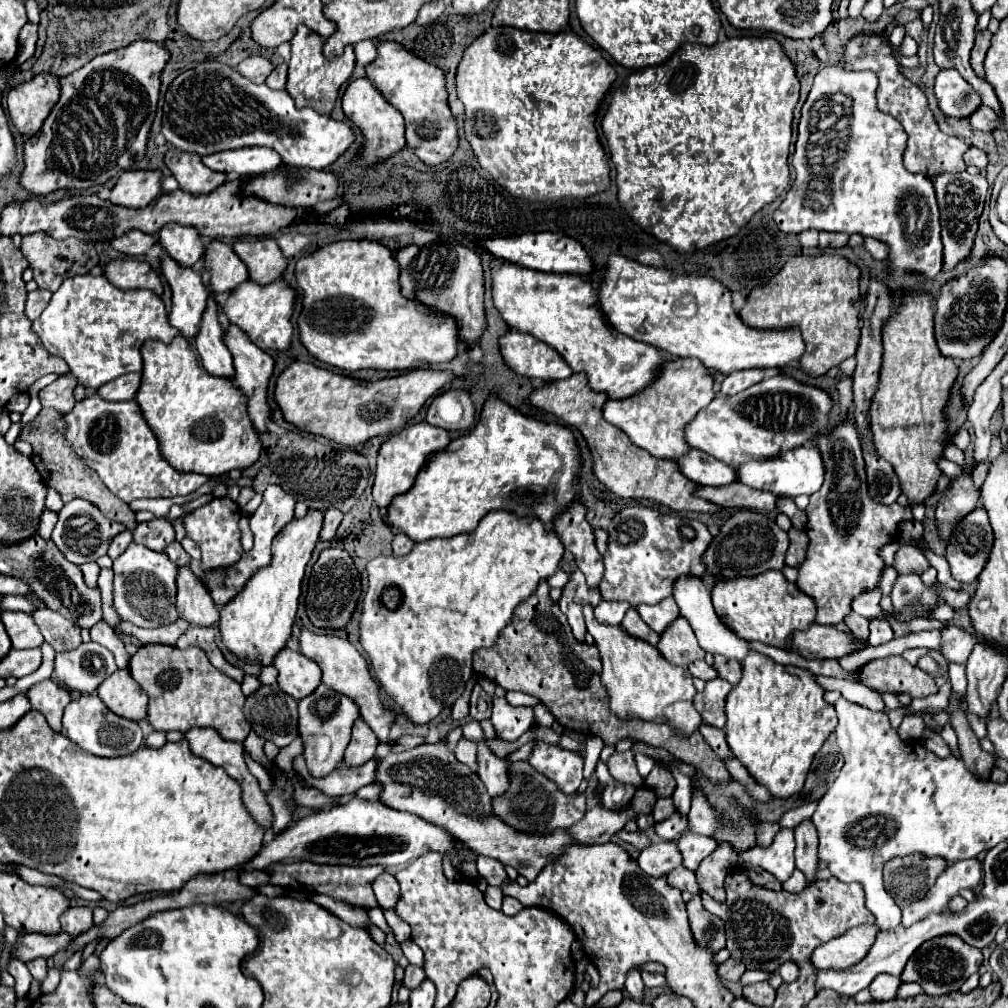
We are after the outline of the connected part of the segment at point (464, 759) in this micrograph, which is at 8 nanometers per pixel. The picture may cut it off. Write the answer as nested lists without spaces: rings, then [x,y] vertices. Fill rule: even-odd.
[[[462,737],[460,743],[458,743],[458,747],[456,747],[456,751],[454,751],[454,755],[456,755],[456,759],[460,763],[470,765],[472,773],[478,771],[478,751],[476,751],[476,745],[472,745],[472,741],[468,741],[468,739]]]

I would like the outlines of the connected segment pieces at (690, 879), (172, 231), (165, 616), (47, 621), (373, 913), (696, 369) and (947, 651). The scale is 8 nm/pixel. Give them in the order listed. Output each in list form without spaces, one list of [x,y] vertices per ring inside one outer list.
[[[682,865],[676,867],[670,875],[668,875],[668,885],[680,889],[680,891],[690,891],[690,893],[698,893],[698,883],[696,883],[696,877],[690,869],[684,869]]]
[[[168,223],[158,231],[158,245],[180,265],[194,267],[202,259],[202,241],[196,229]]]
[[[132,543],[114,561],[114,609],[122,621],[130,621],[136,627],[162,627],[178,621],[176,609],[176,573],[178,567],[166,553],[146,549]]]
[[[44,607],[32,613],[36,617],[36,623],[40,625],[40,631],[44,633],[44,639],[54,647],[56,653],[64,653],[64,651],[72,651],[76,647],[82,645],[82,635],[80,635],[80,627],[62,617],[60,613]]]
[[[372,907],[370,913],[368,913],[368,917],[370,917],[370,921],[372,921],[374,925],[378,925],[384,933],[390,933],[390,927],[388,927],[388,923],[384,921],[384,913],[382,913],[380,907]]]
[[[692,357],[668,359],[646,389],[628,399],[608,399],[602,413],[608,423],[624,429],[640,449],[646,449],[658,459],[678,459],[690,449],[684,441],[684,427],[714,399],[712,385],[714,381],[700,361]]]
[[[948,626],[941,631],[942,653],[946,659],[954,663],[966,663],[974,645],[976,645],[976,637],[960,627]]]

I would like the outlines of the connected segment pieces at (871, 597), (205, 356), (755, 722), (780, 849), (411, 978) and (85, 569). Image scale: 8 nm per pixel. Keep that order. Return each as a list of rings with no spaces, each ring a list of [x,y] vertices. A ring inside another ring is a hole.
[[[874,589],[874,591],[868,591],[868,593],[862,593],[858,595],[854,601],[852,601],[852,611],[862,615],[862,617],[868,617],[868,619],[876,619],[880,617],[882,613],[882,607],[880,607],[880,591]]]
[[[208,299],[206,313],[202,317],[202,327],[200,333],[196,335],[196,351],[200,355],[202,367],[214,375],[214,377],[224,377],[232,379],[234,377],[234,367],[232,367],[232,355],[228,347],[222,341],[224,329],[216,319],[216,303],[214,299]]]
[[[750,653],[744,659],[744,673],[740,683],[726,697],[726,741],[732,753],[742,761],[750,777],[756,783],[764,785],[774,797],[788,799],[802,791],[814,755],[818,753],[826,737],[836,729],[836,711],[824,701],[822,695],[824,689],[814,681],[810,671],[778,665],[762,653]]]
[[[782,829],[768,849],[752,849],[740,855],[740,865],[750,869],[754,865],[772,873],[784,883],[796,868],[794,858],[795,839],[792,829]],[[744,857],[744,859],[742,859]]]
[[[408,965],[408,967],[406,967],[404,985],[406,985],[408,989],[416,989],[424,979],[426,979],[426,973],[424,973],[422,967],[418,967],[418,965]]]
[[[96,562],[84,563],[80,565],[82,573],[84,573],[84,581],[86,585],[92,585],[92,587],[97,587],[97,579],[100,571],[100,567]]]

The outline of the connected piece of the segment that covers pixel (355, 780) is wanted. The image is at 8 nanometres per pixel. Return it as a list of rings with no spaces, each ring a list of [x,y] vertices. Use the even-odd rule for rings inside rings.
[[[304,755],[294,757],[292,769],[310,787],[322,791],[324,795],[328,795],[328,797],[342,797],[346,793],[354,793],[356,789],[360,789],[364,785],[374,783],[374,777],[376,777],[376,759],[372,759],[372,761],[364,763],[364,765],[358,765],[358,767],[350,767],[344,761],[340,761],[334,771],[330,771],[326,777],[320,777],[320,779],[318,777],[312,777],[308,773]]]

